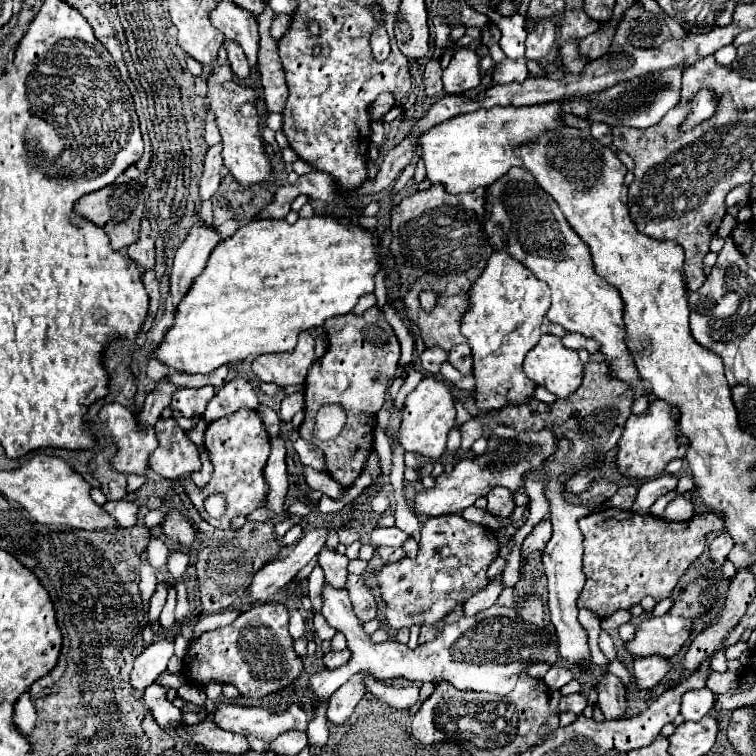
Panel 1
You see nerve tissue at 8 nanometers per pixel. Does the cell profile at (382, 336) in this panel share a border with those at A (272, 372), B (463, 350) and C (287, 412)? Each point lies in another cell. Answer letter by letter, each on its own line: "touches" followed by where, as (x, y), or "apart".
A: touches (308, 371)
B: apart
C: touches (304, 400)

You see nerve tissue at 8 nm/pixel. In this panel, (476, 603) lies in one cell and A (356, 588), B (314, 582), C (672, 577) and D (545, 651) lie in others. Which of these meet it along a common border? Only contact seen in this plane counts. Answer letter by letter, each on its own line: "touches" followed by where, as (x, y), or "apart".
A: apart
B: apart
C: apart
D: touches (481, 610)

